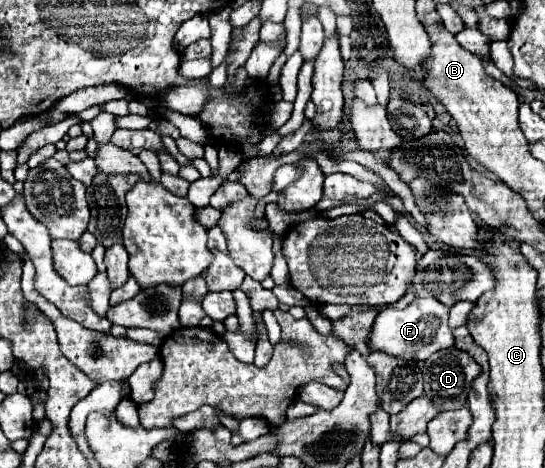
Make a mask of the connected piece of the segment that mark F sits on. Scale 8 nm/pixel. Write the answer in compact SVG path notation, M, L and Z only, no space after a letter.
M433 296L415 298L405 310L385 308L379 312L377 322L373 324L373 334L369 338L373 350L385 350L387 354L405 358L405 360L427 360L433 352L455 346L453 330L447 324L449 306L443 306Z

